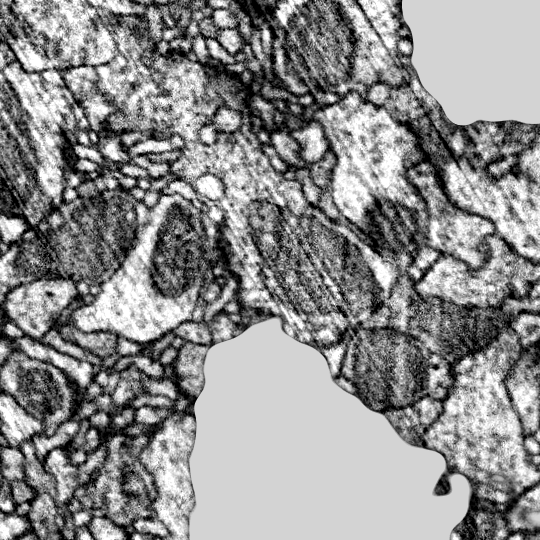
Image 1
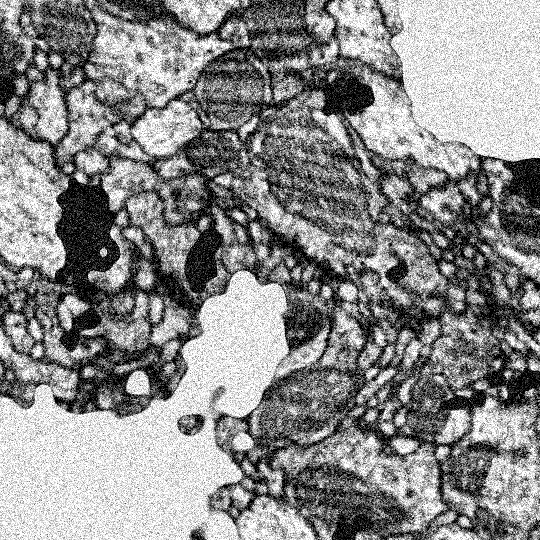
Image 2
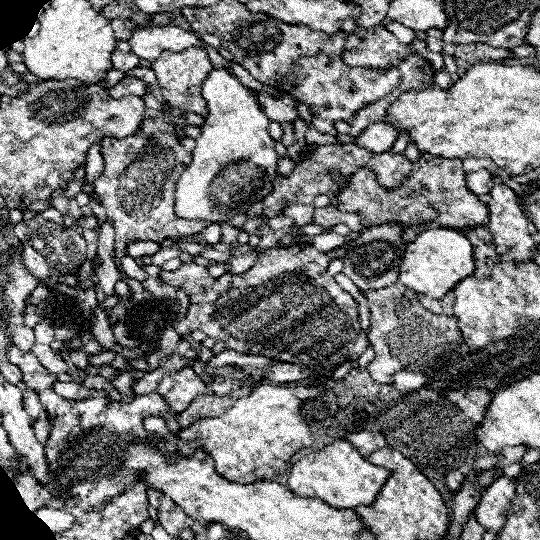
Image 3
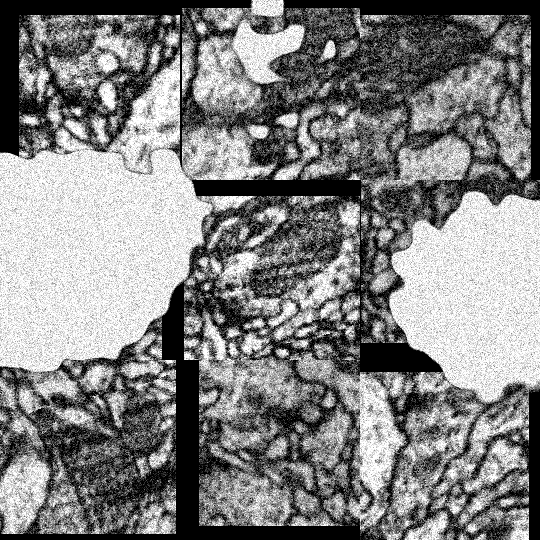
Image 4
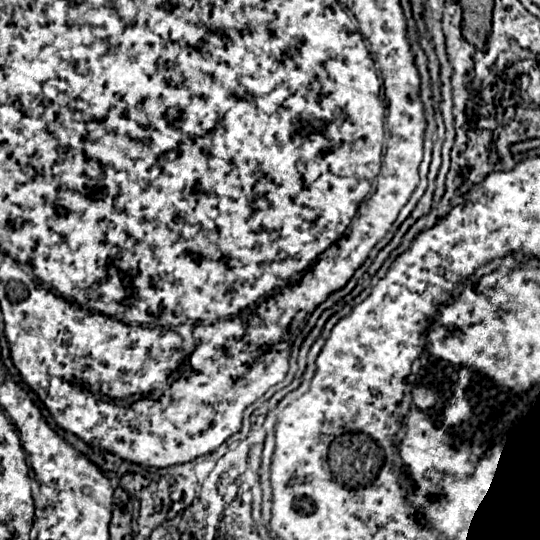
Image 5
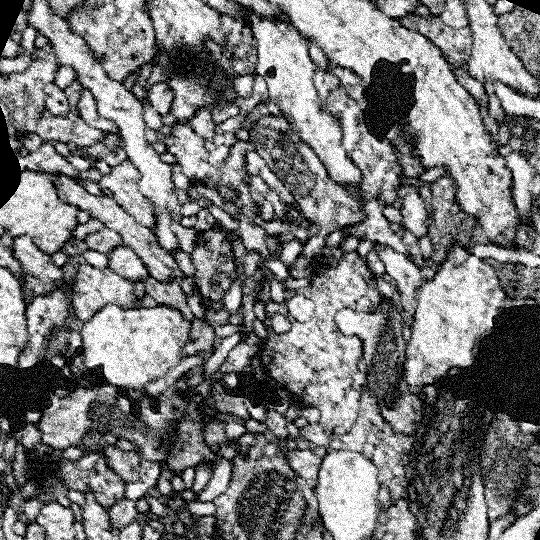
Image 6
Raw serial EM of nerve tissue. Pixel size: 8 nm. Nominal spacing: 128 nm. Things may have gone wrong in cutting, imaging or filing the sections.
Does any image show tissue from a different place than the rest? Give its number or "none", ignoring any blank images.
5

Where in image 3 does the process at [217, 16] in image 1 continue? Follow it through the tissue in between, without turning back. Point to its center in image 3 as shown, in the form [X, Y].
[30, 402]

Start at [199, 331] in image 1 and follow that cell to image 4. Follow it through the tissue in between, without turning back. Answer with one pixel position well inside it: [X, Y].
[382, 261]

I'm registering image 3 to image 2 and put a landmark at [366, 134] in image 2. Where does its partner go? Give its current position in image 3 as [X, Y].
[269, 393]

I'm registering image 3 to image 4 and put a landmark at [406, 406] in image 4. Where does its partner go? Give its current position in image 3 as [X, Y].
[289, 100]

